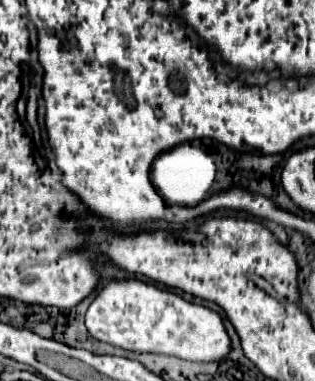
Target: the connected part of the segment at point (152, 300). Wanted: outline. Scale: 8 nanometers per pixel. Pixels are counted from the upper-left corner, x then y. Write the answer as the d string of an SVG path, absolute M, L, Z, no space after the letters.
M135 279L109 281L89 305L85 323L95 339L135 353L161 353L187 361L219 361L231 351L231 341L219 313Z

